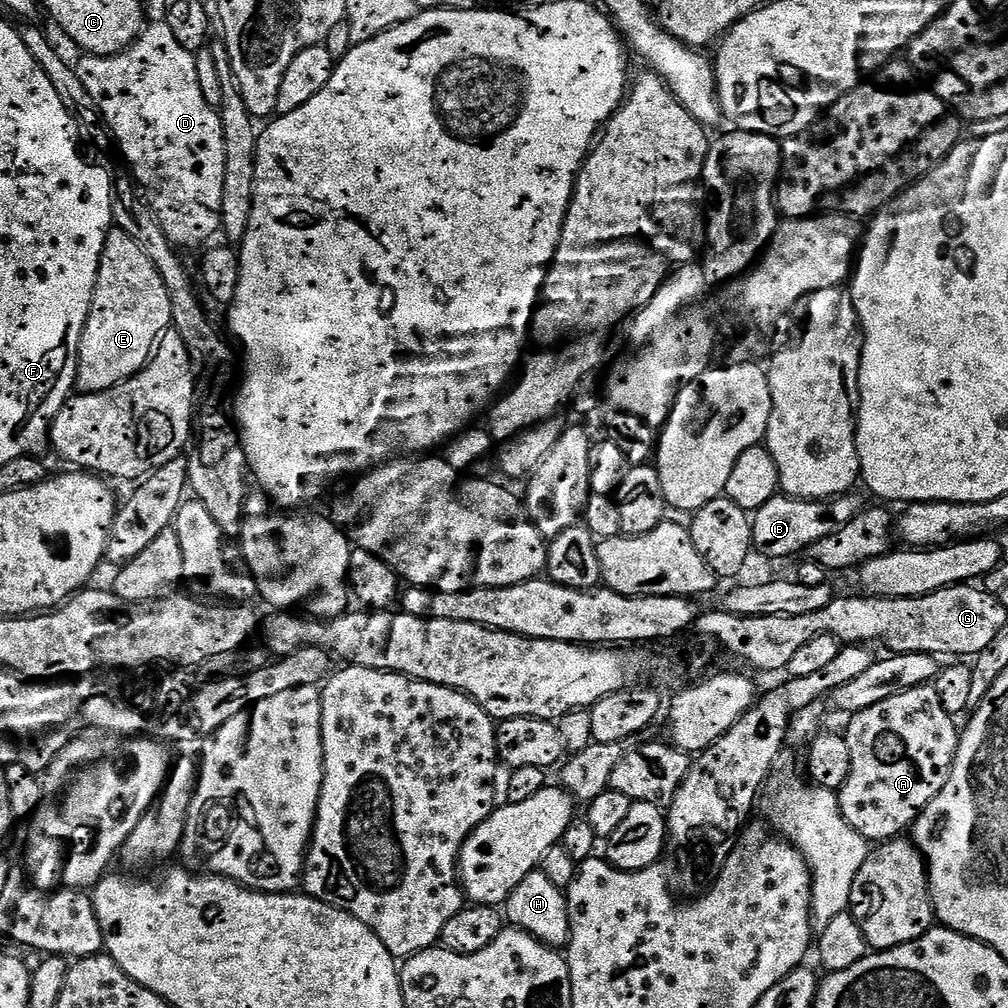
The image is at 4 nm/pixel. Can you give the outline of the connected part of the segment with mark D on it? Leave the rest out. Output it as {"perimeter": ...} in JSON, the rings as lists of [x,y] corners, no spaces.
{"perimeter":[[[157,22],[157,24],[149,23],[140,33],[139,38],[124,52],[119,52],[113,56],[84,54],[81,57],[81,60],[75,61],[74,64],[78,78],[82,78],[82,86],[86,86],[90,98],[94,98],[98,110],[104,115],[104,122],[108,126],[108,131],[112,133],[113,141],[118,145],[119,155],[126,161],[135,183],[146,193],[147,203],[156,213],[156,221],[162,226],[166,238],[170,243],[179,246],[181,249],[196,248],[199,244],[204,243],[204,245],[207,245],[209,243],[207,240],[215,232],[217,235],[221,231],[220,211],[222,210],[222,178],[226,178],[226,142],[222,142],[222,122],[220,121],[219,111],[212,108],[210,102],[206,102],[206,98],[202,98],[202,86],[198,86],[198,66],[196,65],[195,55],[188,52],[186,46],[182,46],[182,42],[178,42],[178,38],[174,38],[174,33],[170,31],[168,24]]]}

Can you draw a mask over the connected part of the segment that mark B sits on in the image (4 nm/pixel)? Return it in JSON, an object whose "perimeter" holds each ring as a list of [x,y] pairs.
{"perimeter":[[[777,494],[766,502],[766,506],[751,513],[753,549],[772,560],[784,560],[799,552],[807,553],[818,542],[822,542],[822,538],[830,538],[830,534],[838,534],[842,526],[854,522],[861,511],[862,505],[856,494],[833,496],[831,500],[799,500]]]}

